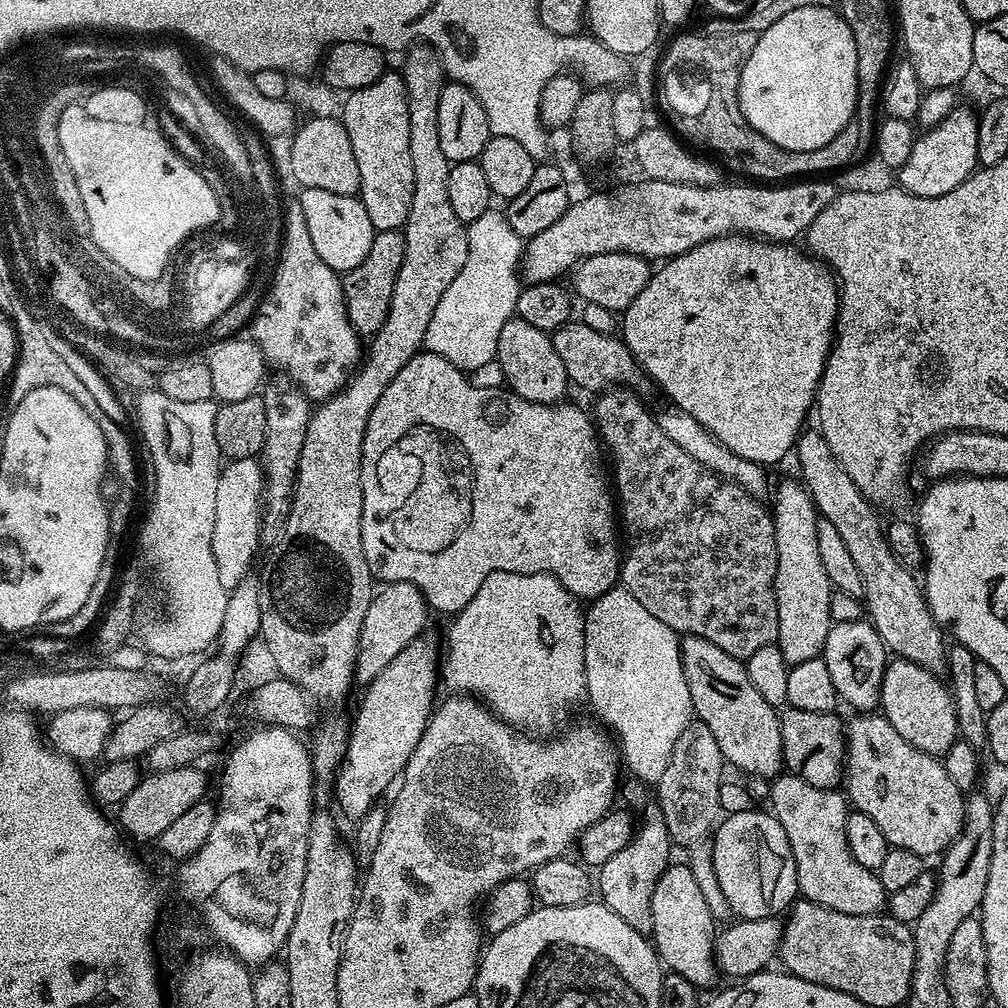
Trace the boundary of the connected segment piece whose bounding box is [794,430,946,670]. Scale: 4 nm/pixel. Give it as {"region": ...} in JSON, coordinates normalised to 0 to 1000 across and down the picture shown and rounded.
{"region":[[[812,427],[794,430],[789,452],[794,459],[793,475],[805,490],[811,509],[831,526],[839,547],[851,561],[860,610],[880,646],[886,652],[902,655],[916,663],[932,664],[938,651],[938,624],[933,622],[927,609],[923,609],[914,576],[905,572],[908,571],[906,564],[901,563],[882,543],[875,518],[873,522],[869,513],[870,505],[853,489],[851,482],[843,478],[843,470],[835,466],[831,454],[827,454],[819,435]]]}

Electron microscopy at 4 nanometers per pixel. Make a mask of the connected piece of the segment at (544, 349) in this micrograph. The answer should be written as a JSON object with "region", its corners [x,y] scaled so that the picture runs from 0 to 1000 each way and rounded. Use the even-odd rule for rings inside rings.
{"region":[[[509,313],[502,323],[498,323],[491,358],[500,372],[500,381],[509,391],[526,399],[557,400],[561,396],[560,388],[565,385],[562,364],[558,363],[558,355],[554,355],[554,347],[550,347],[547,332],[534,327],[534,323],[526,323],[517,313]]]}

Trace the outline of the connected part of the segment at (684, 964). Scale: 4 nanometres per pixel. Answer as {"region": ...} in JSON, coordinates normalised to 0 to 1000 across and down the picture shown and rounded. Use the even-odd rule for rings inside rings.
{"region":[[[664,856],[649,879],[649,891],[645,895],[647,923],[645,932],[663,964],[671,964],[692,982],[699,982],[712,969],[708,951],[708,938],[712,928],[712,913],[700,897],[695,881],[686,866],[684,858]]]}

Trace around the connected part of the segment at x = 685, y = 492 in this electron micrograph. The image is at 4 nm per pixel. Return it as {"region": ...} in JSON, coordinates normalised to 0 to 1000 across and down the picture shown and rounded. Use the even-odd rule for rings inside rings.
{"region":[[[610,383],[600,385],[597,389],[590,394],[591,397],[591,409],[589,408],[589,420],[591,422],[592,430],[597,438],[598,443],[600,445],[607,444],[607,452],[605,448],[605,456],[611,459],[611,472],[609,468],[609,492],[613,497],[613,508],[617,513],[617,524],[623,527],[623,536],[621,532],[621,543],[617,548],[617,555],[615,558],[615,573],[614,578],[624,586],[625,589],[629,591],[641,603],[646,609],[649,609],[650,613],[654,616],[659,617],[661,621],[665,622],[672,629],[678,629],[679,631],[691,631],[692,633],[700,633],[700,637],[708,637],[708,641],[712,641],[716,645],[720,645],[720,649],[724,649],[729,655],[742,656],[744,649],[748,649],[748,645],[756,645],[756,641],[764,641],[770,638],[772,633],[772,601],[770,600],[770,517],[763,505],[761,503],[757,504],[754,501],[755,497],[751,493],[743,490],[739,484],[732,482],[726,476],[720,476],[710,471],[705,465],[701,464],[692,458],[688,454],[685,454],[685,450],[681,450],[681,446],[677,446],[677,442],[672,442],[666,435],[661,435],[661,431],[657,431],[657,423],[653,423],[650,412],[645,408],[643,410],[643,405],[630,393],[628,386],[623,383]]]}

